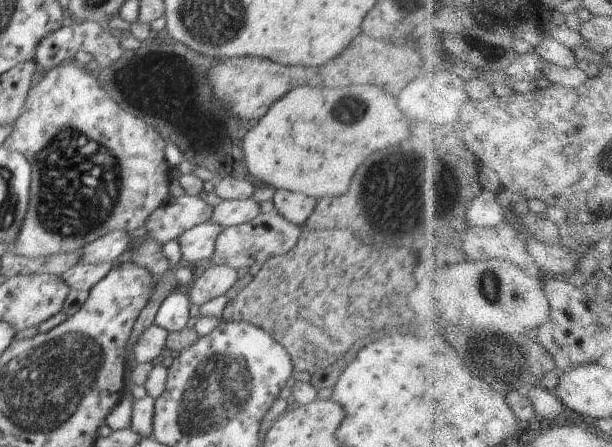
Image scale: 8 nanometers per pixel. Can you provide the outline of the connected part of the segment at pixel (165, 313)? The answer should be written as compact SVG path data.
M174 289L160 304L154 324L170 334L181 331L190 320L190 306L189 295Z

